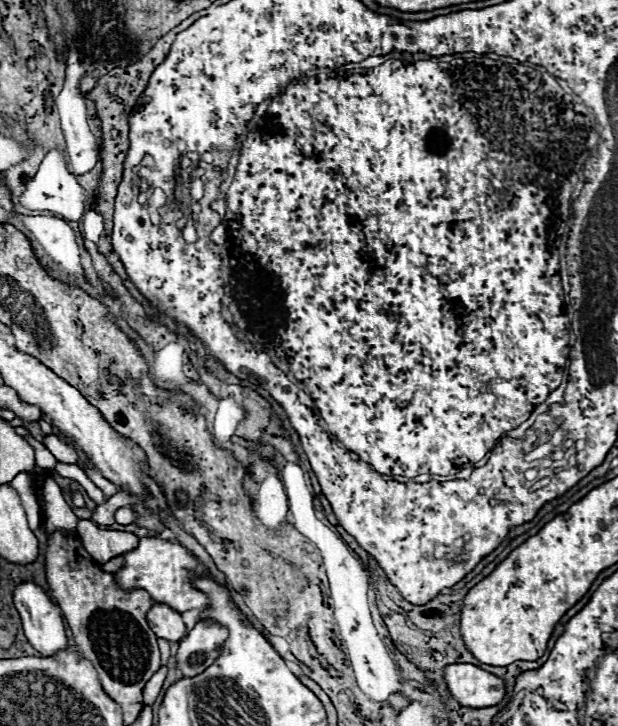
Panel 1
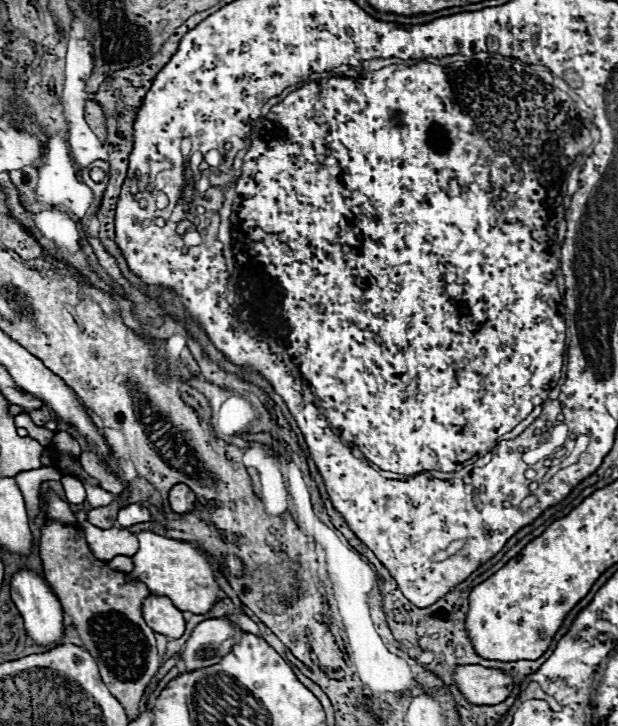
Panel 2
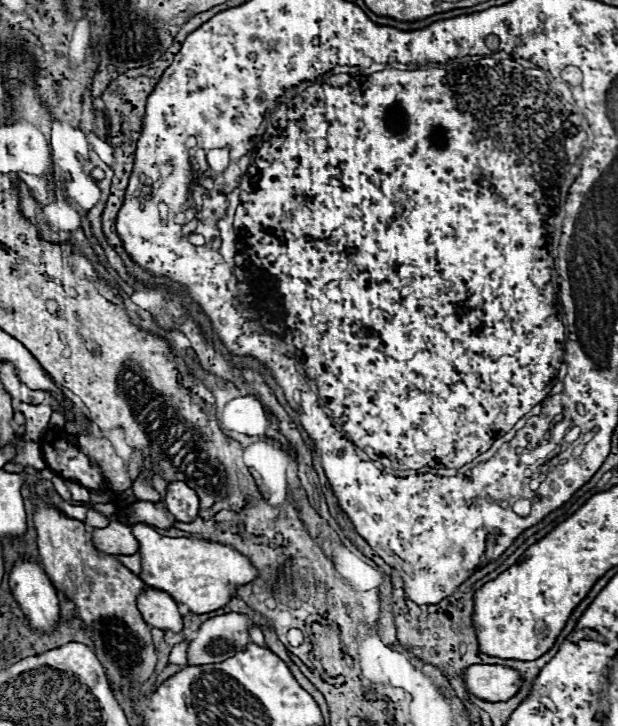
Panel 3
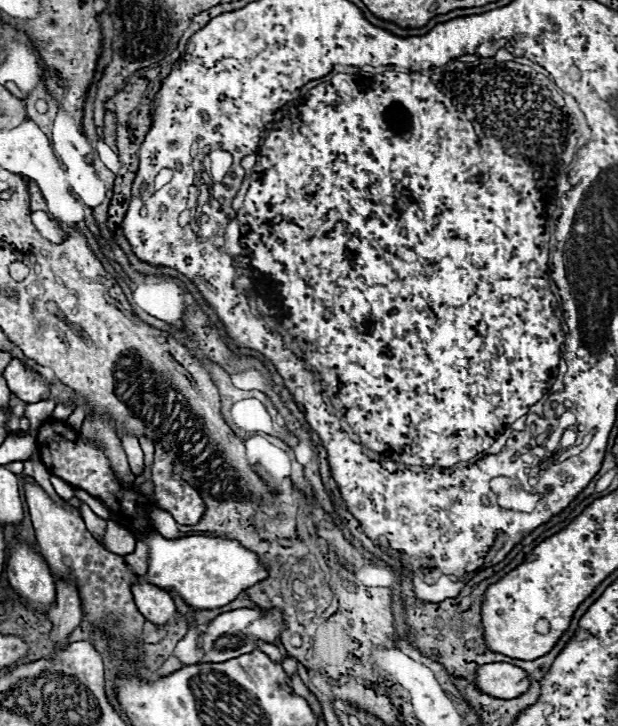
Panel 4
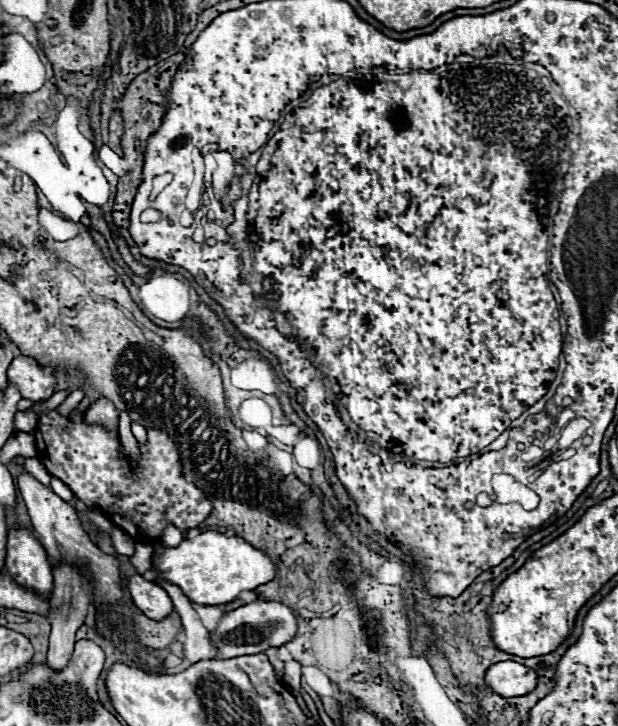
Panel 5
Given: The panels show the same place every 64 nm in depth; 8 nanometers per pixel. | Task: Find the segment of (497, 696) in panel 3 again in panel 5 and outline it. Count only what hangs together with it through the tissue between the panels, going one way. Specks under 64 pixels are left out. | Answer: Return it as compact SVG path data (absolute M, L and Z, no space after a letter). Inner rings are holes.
M496 662L492 664L486 674L484 682L488 688L504 698L524 696L536 688L536 672L516 662Z

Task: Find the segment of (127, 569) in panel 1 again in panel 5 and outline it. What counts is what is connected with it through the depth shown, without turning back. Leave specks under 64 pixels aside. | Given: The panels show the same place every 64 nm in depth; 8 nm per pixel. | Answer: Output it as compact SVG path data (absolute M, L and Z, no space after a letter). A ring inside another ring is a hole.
M202 532L192 540L184 538L176 548L166 546L164 542L156 542L154 548L160 548L160 556L154 558L152 578L178 586L194 604L228 604L236 600L240 592L254 590L274 576L274 564L266 552L246 544L238 536L226 538L220 532Z

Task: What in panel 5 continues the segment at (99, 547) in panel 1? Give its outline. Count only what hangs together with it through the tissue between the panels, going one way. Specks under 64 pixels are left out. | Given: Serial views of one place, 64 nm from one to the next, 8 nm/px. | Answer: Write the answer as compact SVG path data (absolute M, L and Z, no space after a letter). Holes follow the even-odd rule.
M112 526L110 540L112 540L112 546L114 546L114 550L118 554L124 554L124 556L132 556L134 554L134 540L124 530Z

